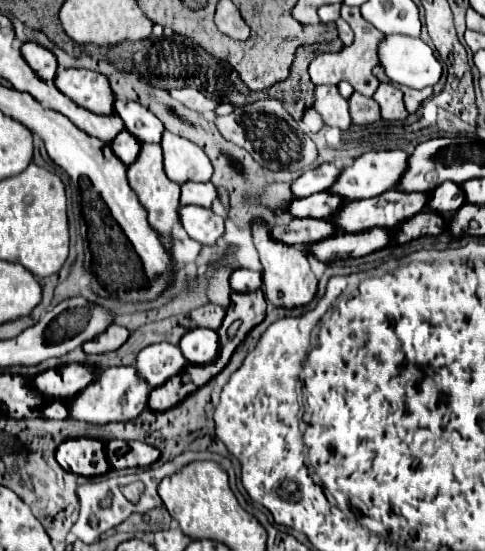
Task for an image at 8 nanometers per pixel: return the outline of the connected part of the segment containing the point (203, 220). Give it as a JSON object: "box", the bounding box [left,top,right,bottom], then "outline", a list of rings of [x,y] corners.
{"box":[179,207,223,245],"outline":[[[181,207],[179,221],[187,235],[203,245],[215,245],[223,235],[223,217],[205,207]]]}

